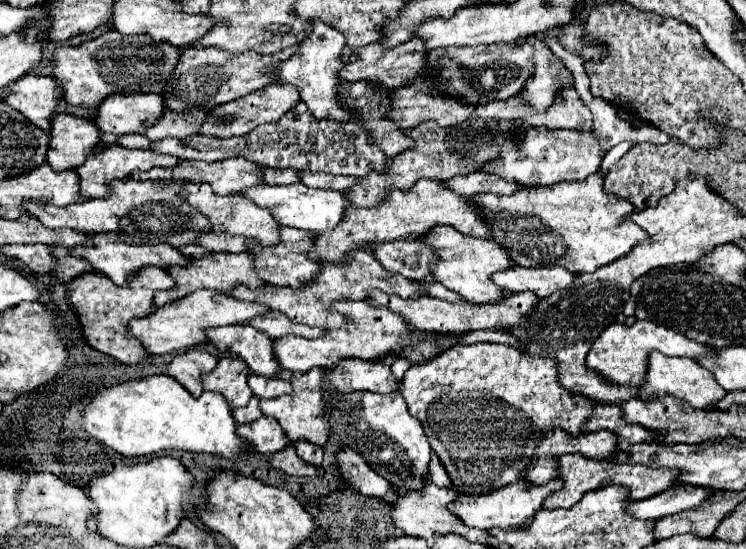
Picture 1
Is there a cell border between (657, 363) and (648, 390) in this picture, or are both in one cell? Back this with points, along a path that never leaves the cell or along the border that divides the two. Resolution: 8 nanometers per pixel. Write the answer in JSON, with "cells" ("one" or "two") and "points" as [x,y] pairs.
{"cells":"one","points":[[656,378]]}

